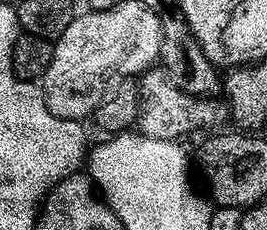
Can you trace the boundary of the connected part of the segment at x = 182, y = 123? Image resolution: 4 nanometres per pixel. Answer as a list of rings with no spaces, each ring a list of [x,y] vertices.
[[[150,68],[139,78],[139,113],[135,123],[140,133],[152,138],[184,139],[184,134],[192,130],[201,130],[204,126],[217,128],[224,118],[227,118],[227,106],[224,101],[212,98],[197,98],[193,94],[175,88],[165,75],[164,69]]]

